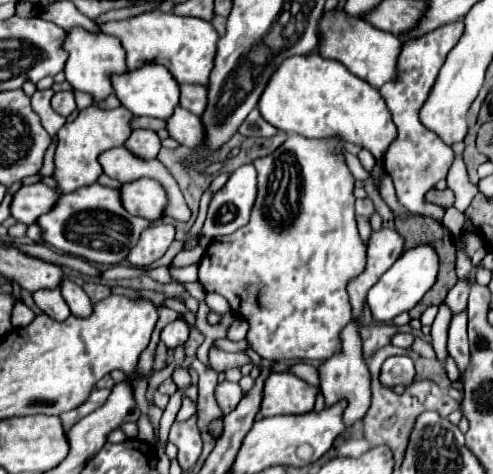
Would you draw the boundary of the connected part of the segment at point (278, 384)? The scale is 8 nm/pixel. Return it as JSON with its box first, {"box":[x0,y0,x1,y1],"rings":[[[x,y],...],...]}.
{"box":[261,372,319,416],"rings":[[[273,372],[265,380],[261,414],[263,416],[277,416],[277,414],[311,412],[315,406],[317,394],[319,394],[319,388],[307,384],[305,380],[297,378],[295,374]]]}

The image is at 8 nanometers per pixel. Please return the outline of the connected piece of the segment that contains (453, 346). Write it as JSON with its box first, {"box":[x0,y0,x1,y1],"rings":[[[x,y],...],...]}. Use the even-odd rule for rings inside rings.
{"box":[447,314,469,380],"rings":[[[455,314],[449,324],[449,340],[447,340],[449,356],[455,360],[459,368],[459,376],[463,380],[467,364],[469,364],[469,340],[467,340],[467,314]]]}

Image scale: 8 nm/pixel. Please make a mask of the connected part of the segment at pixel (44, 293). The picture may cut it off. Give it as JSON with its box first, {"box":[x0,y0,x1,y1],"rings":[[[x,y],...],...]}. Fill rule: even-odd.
{"box":[33,290,71,320],"rings":[[[37,290],[37,292],[33,292],[33,300],[53,320],[65,320],[71,314],[71,310],[69,310],[67,302],[61,298],[59,290]]]}

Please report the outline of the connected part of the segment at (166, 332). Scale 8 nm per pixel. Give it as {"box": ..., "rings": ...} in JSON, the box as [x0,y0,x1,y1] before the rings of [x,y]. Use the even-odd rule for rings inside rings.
{"box":[161,320,189,348],"rings":[[[175,320],[171,324],[167,324],[163,330],[161,330],[161,342],[167,346],[167,348],[177,348],[181,346],[189,336],[189,326],[183,322],[183,320]]]}

